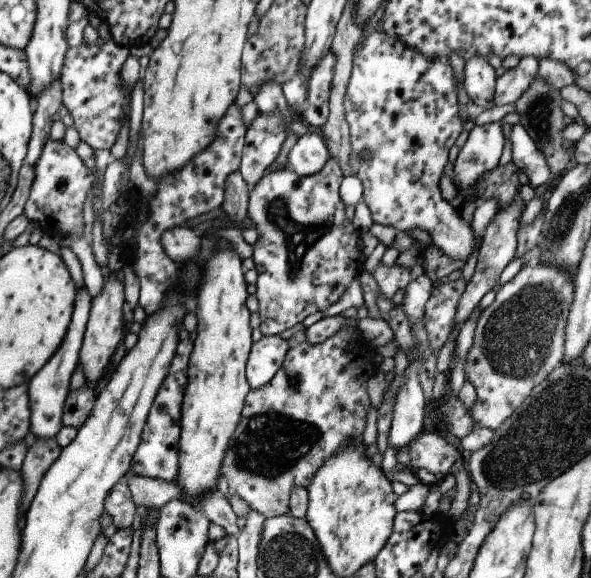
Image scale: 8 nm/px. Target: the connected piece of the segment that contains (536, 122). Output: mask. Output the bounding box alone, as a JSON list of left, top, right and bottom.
[515,78,570,177]

